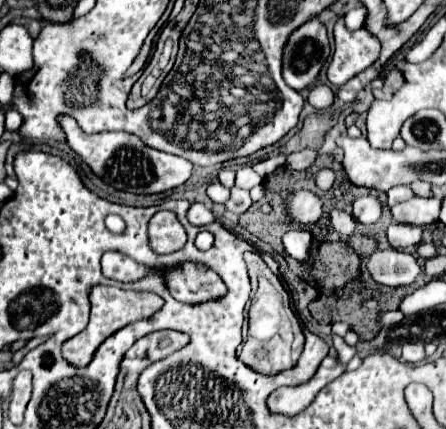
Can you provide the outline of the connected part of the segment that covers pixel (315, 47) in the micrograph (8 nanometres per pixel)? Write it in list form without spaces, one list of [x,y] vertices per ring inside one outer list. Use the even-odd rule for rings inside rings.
[[[319,19],[301,25],[289,39],[283,57],[283,77],[285,81],[303,91],[313,83],[313,79],[323,69],[331,53],[329,37]]]

